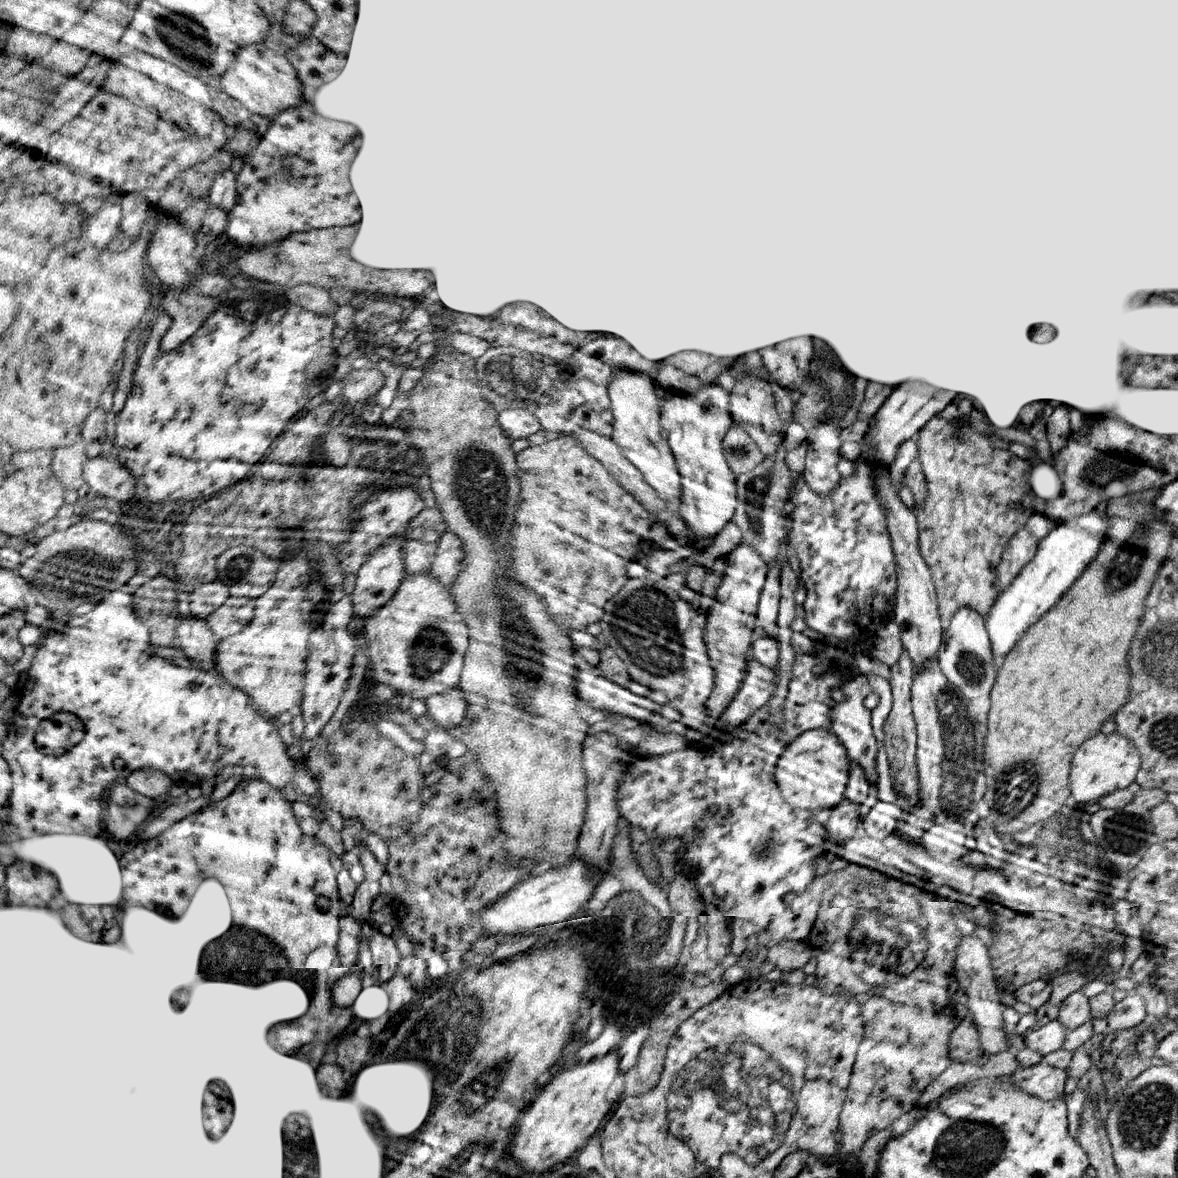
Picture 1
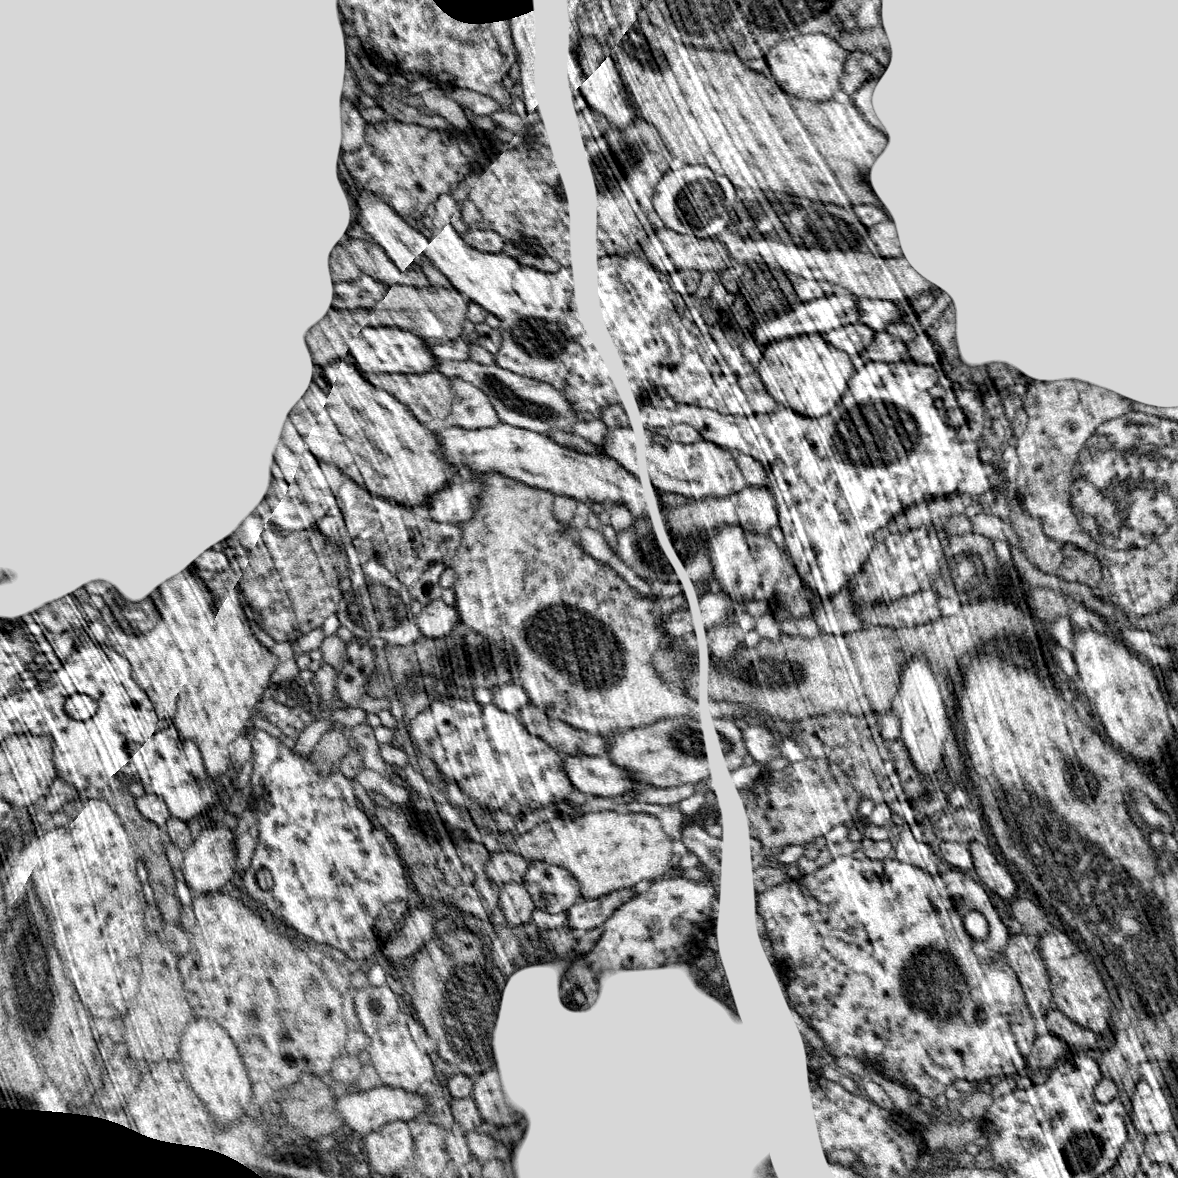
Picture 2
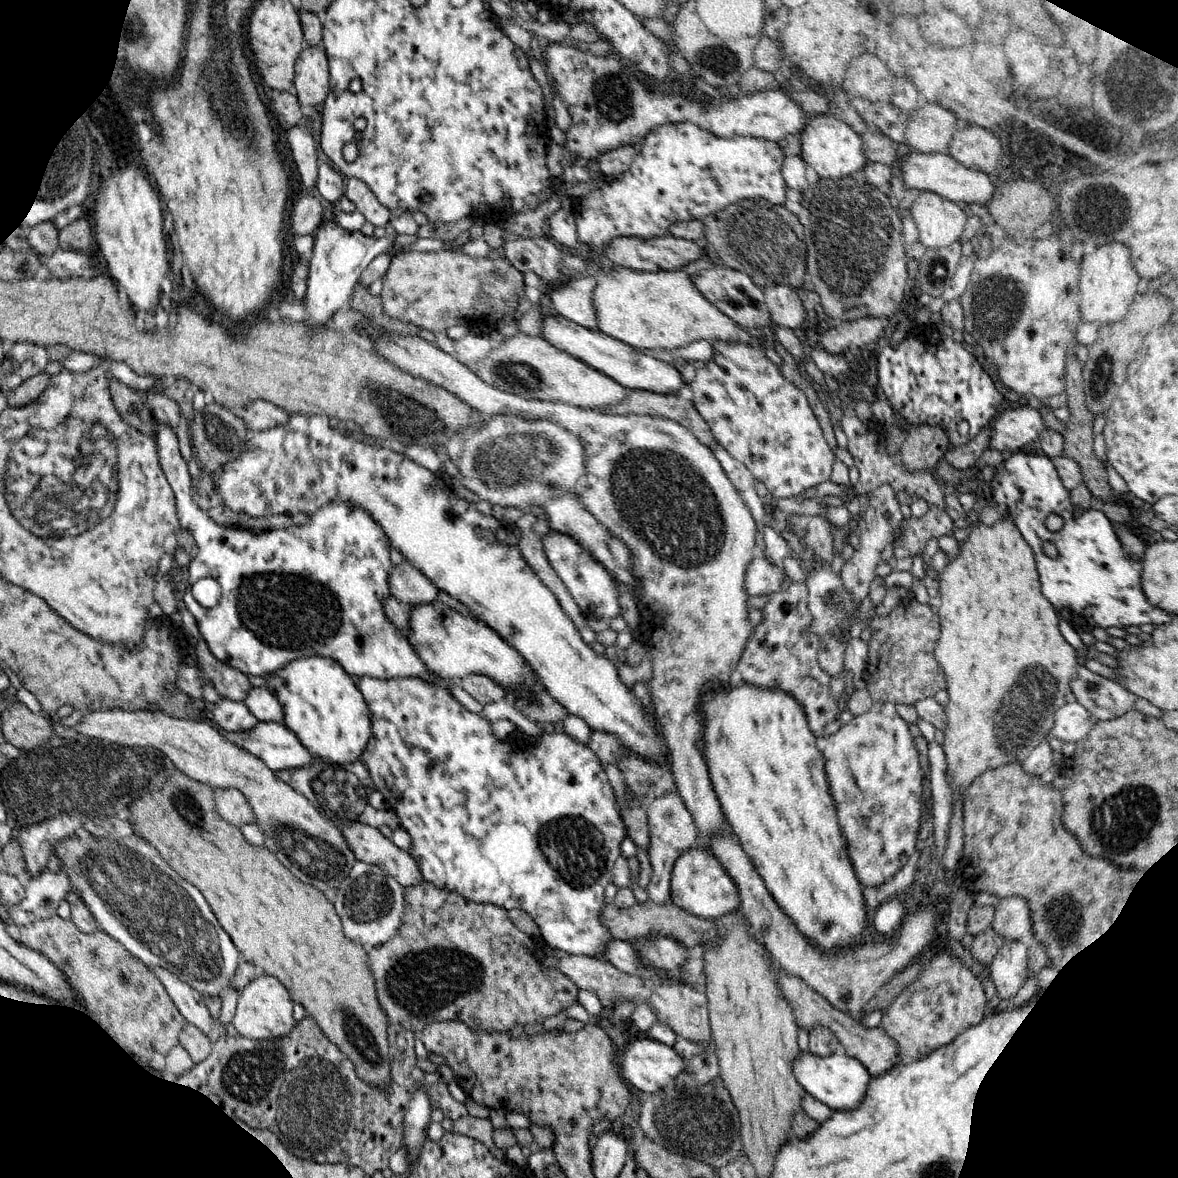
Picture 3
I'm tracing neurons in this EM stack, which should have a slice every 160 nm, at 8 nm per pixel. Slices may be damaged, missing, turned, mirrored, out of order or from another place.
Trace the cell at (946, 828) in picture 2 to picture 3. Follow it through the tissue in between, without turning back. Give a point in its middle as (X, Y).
(306, 216)

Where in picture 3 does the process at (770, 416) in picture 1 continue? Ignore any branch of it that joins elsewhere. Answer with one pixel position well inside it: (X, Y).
(850, 980)

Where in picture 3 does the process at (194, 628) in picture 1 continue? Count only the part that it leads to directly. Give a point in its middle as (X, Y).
(645, 255)

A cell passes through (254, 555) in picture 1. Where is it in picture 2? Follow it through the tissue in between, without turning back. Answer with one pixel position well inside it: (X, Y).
(510, 866)

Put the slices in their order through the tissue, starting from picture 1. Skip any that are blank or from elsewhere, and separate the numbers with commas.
1, 2, 3

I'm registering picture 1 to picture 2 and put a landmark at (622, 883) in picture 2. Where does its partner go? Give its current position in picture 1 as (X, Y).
(250, 679)

